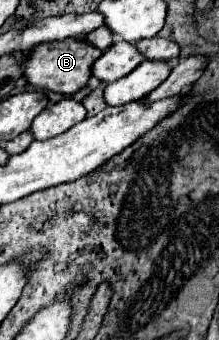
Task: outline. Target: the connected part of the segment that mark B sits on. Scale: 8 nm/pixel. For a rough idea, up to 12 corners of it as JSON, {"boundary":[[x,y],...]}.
{"boundary":[[85,39],[37,45],[25,79],[63,95],[83,89],[103,51]]}

